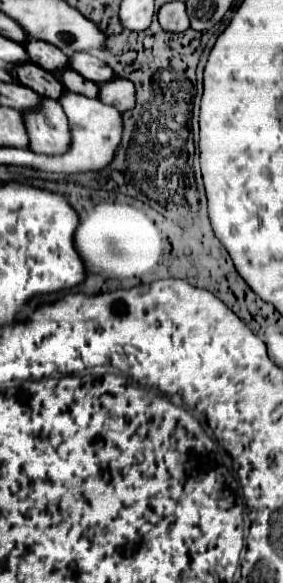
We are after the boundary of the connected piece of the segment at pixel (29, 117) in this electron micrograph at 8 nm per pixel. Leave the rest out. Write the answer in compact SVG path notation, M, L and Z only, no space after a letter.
M41 97L39 109L23 111L23 121L29 137L31 149L37 153L63 153L69 141L67 117L63 117L63 109L59 103L49 97Z

